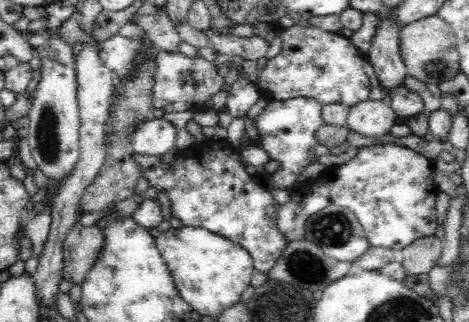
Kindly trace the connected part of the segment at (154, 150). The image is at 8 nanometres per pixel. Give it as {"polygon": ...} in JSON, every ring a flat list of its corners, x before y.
{"polygon":[[153,119,142,122,130,138,133,152,142,156,164,156,176,147,176,128,168,120]]}

